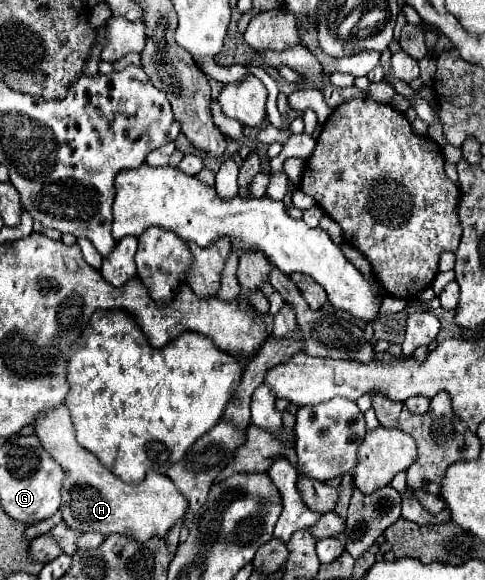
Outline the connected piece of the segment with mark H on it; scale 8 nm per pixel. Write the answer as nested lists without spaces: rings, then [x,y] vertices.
[[[65,405],[53,407],[53,411],[39,415],[33,427],[35,437],[63,469],[61,513],[67,527],[75,531],[97,531],[103,537],[119,533],[145,541],[153,535],[163,537],[173,527],[173,523],[185,515],[189,503],[169,477],[157,471],[149,471],[149,475],[145,475],[145,483],[125,483],[109,469],[101,467],[101,461],[77,443],[75,429],[69,419],[69,409]]]

